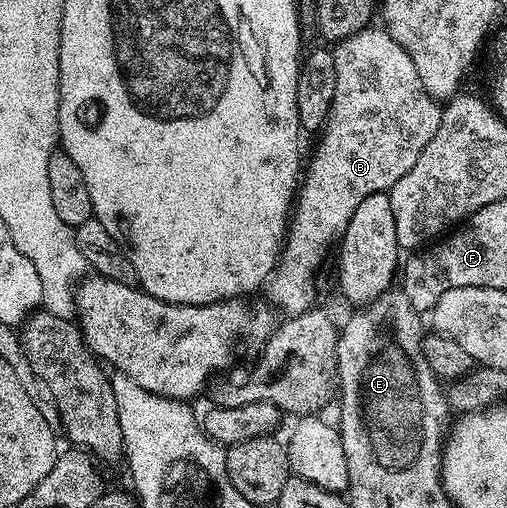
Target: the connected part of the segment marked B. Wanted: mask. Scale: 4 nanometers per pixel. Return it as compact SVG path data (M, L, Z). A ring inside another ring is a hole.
M370 26L345 40L338 40L332 53L335 58L333 108L320 137L321 142L313 157L310 160L308 157L277 266L263 288L263 292L269 295L268 303L274 309L282 308L289 318L303 314L318 303L317 267L321 264L321 251L325 244L332 240L333 243L340 241L347 230L347 222L351 222L351 214L355 214L363 198L388 192L399 178L403 178L403 174L407 174L407 170L415 166L415 162L419 162L419 154L423 154L427 142L435 138L435 130L439 130L441 121L442 105L427 92L427 86L423 86L423 78L419 78L419 70L415 70L411 54L407 54L407 50L403 50L403 46L399 46L384 27Z

